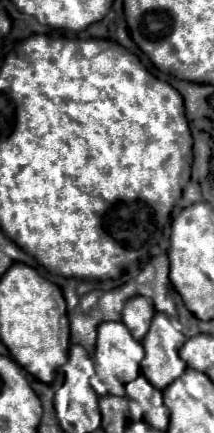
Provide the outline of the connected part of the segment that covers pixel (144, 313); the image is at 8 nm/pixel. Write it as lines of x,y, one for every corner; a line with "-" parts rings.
132,297
126,301
122,311
122,323
130,329
134,339
142,339
150,327
150,321
154,317
156,309
152,305
150,297

